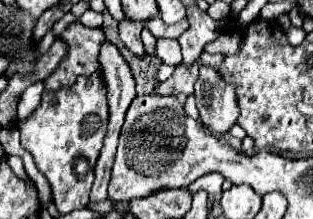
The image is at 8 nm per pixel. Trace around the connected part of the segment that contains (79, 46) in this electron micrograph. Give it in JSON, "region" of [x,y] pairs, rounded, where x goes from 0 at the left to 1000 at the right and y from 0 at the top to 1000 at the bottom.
{"region":[[[249,91],[224,110],[192,174],[217,210],[217,247],[192,283],[192,301],[141,365],[141,411],[185,411],[204,393],[230,393],[249,347],[294,347],[319,320],[313,237],[339,192],[339,164],[319,128],[275,128]]]}

